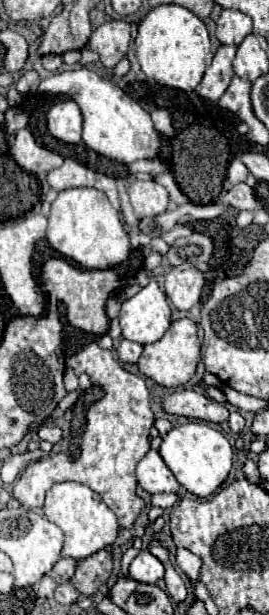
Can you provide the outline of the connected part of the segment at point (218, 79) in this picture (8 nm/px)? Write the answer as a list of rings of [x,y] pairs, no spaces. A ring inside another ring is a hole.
[[[221,45],[207,67],[203,81],[197,87],[197,93],[209,101],[219,101],[219,97],[225,93],[225,89],[231,83],[233,77],[233,59],[235,59],[237,48],[233,45]]]

